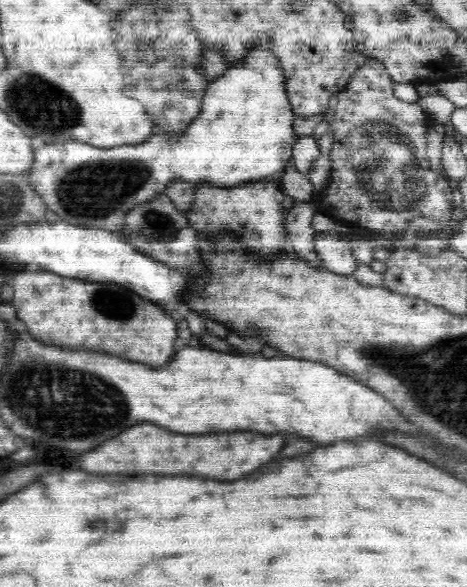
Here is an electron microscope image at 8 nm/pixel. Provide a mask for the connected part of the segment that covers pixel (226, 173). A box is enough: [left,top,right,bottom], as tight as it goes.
[29,42,295,232]

